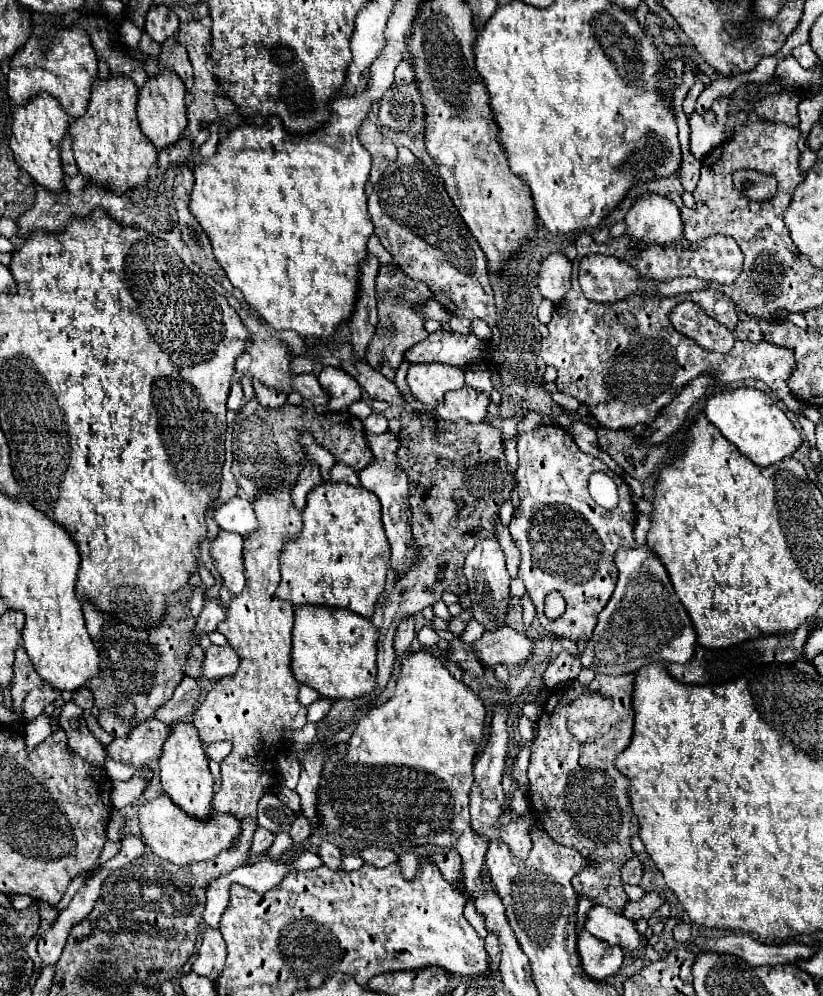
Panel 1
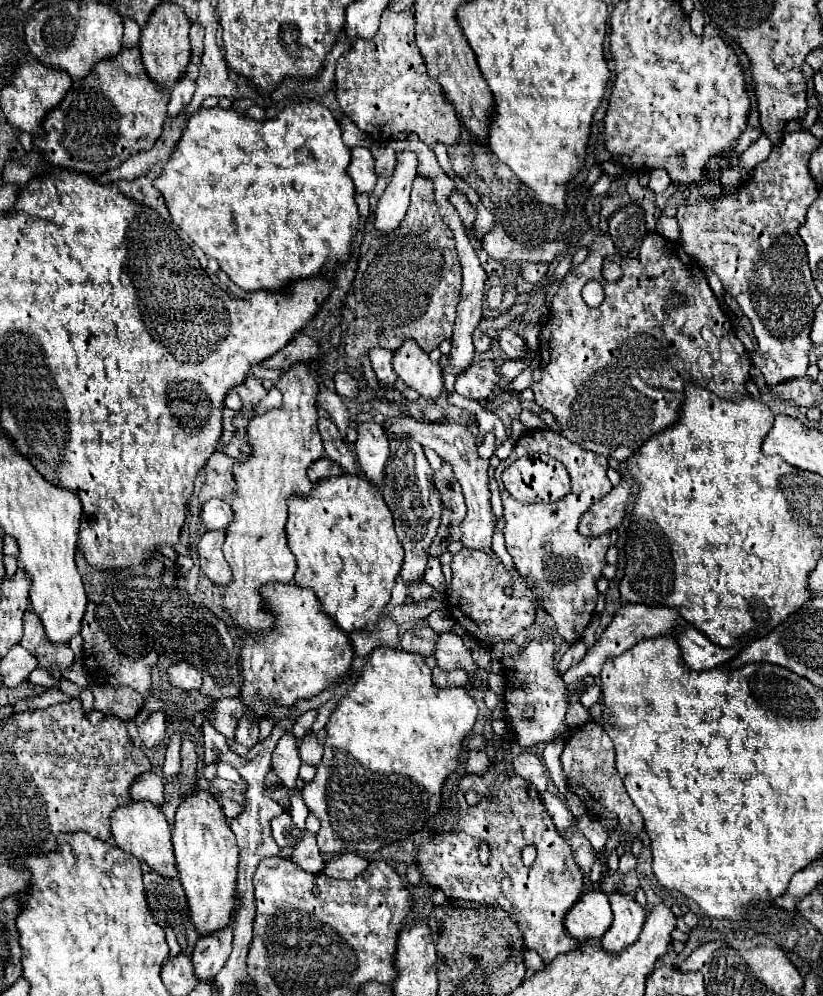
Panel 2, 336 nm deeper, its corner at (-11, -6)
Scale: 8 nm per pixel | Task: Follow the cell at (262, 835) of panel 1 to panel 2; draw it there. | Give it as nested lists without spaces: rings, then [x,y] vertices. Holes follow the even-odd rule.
[[[235,912],[225,928],[221,928],[219,932],[205,934],[197,940],[191,962],[195,966],[195,974],[199,976],[199,980],[213,980],[217,972],[225,966],[231,954],[233,922],[235,922]]]

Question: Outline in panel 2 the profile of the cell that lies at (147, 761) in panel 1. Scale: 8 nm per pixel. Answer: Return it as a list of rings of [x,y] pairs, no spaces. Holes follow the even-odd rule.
[[[153,712],[147,722],[139,728],[139,738],[145,748],[157,748],[163,744],[167,732],[165,732],[165,712]]]

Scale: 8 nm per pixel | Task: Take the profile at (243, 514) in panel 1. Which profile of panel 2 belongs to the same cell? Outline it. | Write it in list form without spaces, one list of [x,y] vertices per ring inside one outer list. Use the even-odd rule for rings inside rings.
[[[207,500],[201,506],[201,522],[207,530],[225,530],[233,522],[233,510],[223,500]]]

